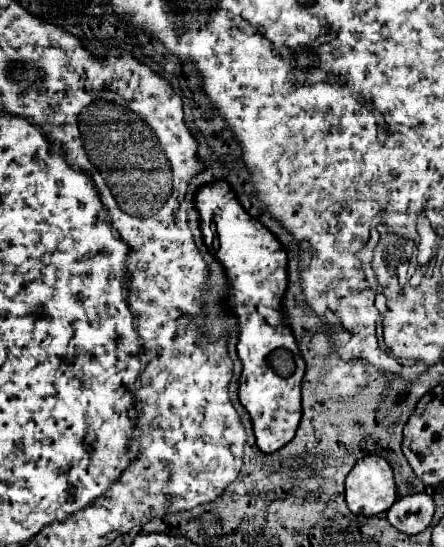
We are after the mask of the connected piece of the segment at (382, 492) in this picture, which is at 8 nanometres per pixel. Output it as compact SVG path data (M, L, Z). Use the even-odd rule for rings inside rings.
M379 456L359 460L345 480L345 502L353 514L375 516L387 512L397 500L393 470Z

